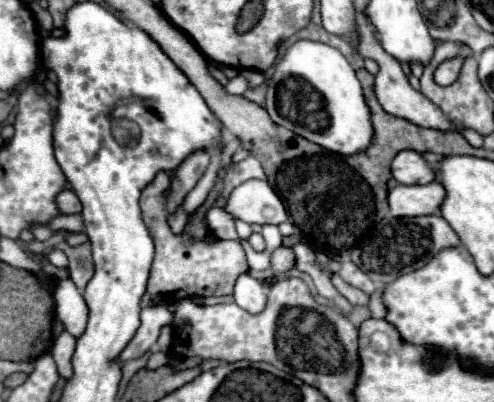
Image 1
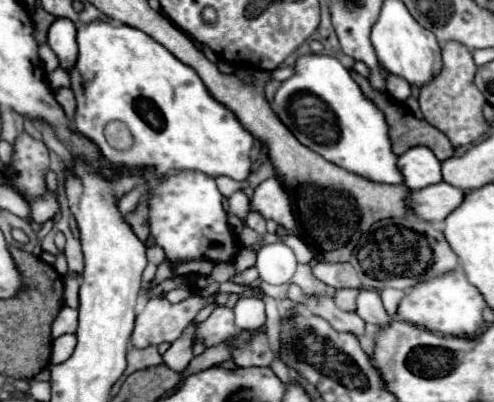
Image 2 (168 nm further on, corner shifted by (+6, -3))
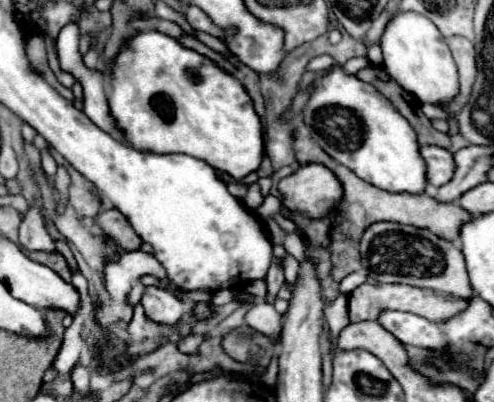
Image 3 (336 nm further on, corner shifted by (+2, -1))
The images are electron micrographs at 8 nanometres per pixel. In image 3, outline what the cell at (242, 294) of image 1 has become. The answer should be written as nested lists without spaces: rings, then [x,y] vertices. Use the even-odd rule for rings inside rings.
[[[257,303],[247,315],[245,321],[249,327],[253,327],[255,331],[267,335],[271,341],[279,339],[281,333],[281,315],[275,311],[275,307],[271,303]]]

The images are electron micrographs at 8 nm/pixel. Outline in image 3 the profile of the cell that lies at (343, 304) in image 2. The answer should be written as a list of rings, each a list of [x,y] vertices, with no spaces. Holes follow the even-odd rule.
[[[363,283],[353,293],[349,293],[349,323],[357,321],[375,321],[381,315],[381,309],[397,309],[397,311],[409,311],[415,315],[421,315],[429,321],[445,321],[463,309],[467,309],[467,301],[443,295],[429,289],[419,289],[411,285],[375,285],[375,283]]]

